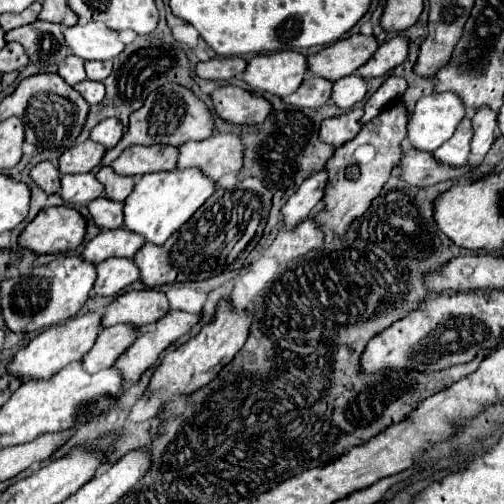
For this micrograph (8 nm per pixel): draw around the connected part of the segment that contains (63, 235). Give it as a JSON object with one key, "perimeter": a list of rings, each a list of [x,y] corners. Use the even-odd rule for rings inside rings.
{"perimeter":[[[67,206],[41,210],[21,232],[19,248],[33,254],[59,254],[75,250],[85,236],[83,216]]]}

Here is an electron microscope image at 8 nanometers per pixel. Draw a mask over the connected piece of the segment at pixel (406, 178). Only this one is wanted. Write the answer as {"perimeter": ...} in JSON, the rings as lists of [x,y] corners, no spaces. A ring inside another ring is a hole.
{"perimeter":[[[407,150],[403,152],[399,164],[401,174],[399,178],[411,186],[417,188],[427,188],[451,178],[457,178],[461,174],[465,174],[467,170],[471,170],[469,166],[465,168],[441,168],[441,164],[433,164],[433,156],[431,154],[423,154],[417,150]]]}

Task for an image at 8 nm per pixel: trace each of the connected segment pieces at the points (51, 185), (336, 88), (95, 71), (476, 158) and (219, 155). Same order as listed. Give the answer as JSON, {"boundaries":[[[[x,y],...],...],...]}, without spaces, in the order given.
{"boundaries":[[[[49,160],[39,162],[37,166],[33,166],[31,172],[29,172],[29,176],[31,176],[31,180],[33,180],[41,190],[45,190],[47,194],[59,192],[59,188],[61,188],[61,182],[59,182],[61,174],[57,172],[57,166],[55,166],[53,162],[49,162]]],[[[351,74],[333,84],[331,102],[339,108],[351,108],[355,102],[363,100],[365,92],[367,92],[367,82],[361,80],[357,74]]],[[[85,62],[85,74],[89,80],[105,80],[111,72],[111,62]]],[[[481,108],[481,112],[475,112],[471,118],[473,122],[473,140],[471,140],[471,154],[469,154],[469,166],[479,166],[485,154],[489,152],[491,144],[495,142],[495,128],[497,128],[497,114],[489,112],[489,108]]],[[[213,134],[201,142],[179,146],[177,168],[199,168],[217,182],[223,174],[241,170],[241,138],[237,134]]]]}

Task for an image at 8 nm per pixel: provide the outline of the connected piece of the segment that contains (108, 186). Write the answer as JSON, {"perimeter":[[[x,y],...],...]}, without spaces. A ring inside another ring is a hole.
{"perimeter":[[[103,166],[103,168],[95,174],[95,178],[105,186],[103,196],[109,198],[109,200],[115,200],[115,202],[123,202],[123,200],[129,196],[129,192],[133,190],[133,186],[135,186],[135,184],[133,184],[133,178],[117,176],[111,166]]]}

